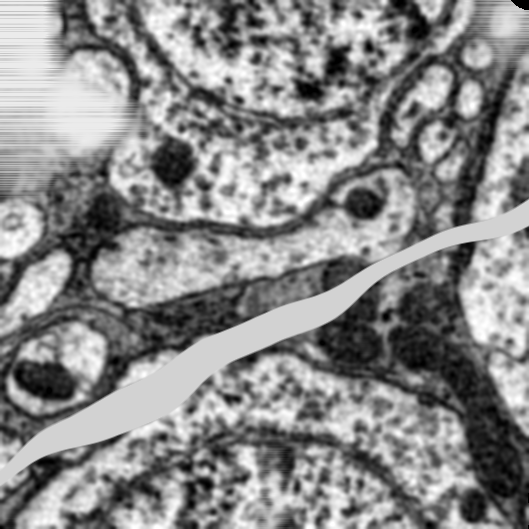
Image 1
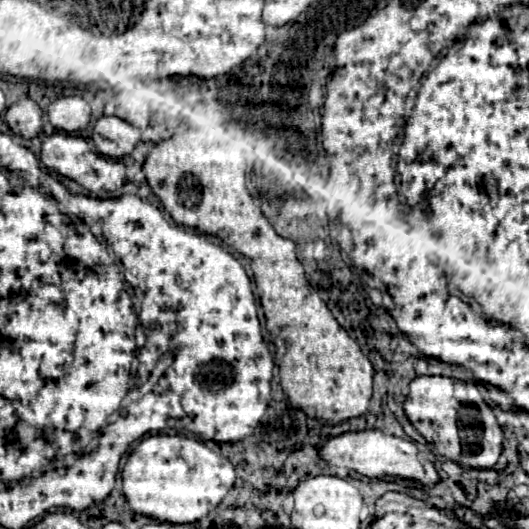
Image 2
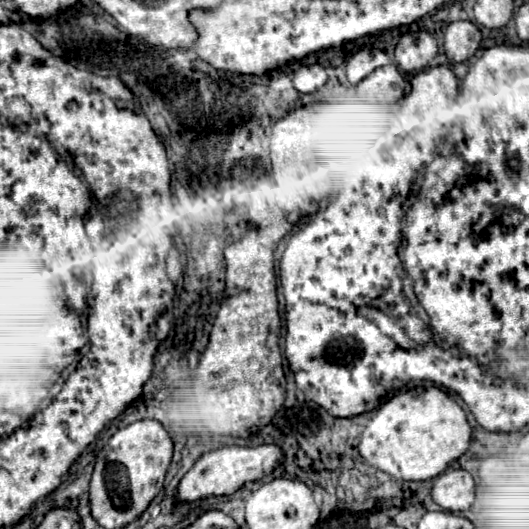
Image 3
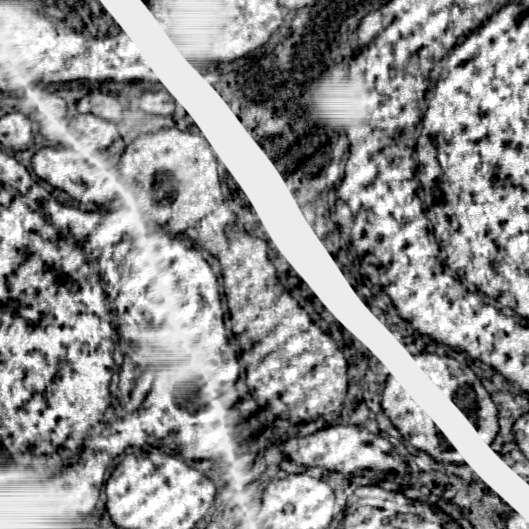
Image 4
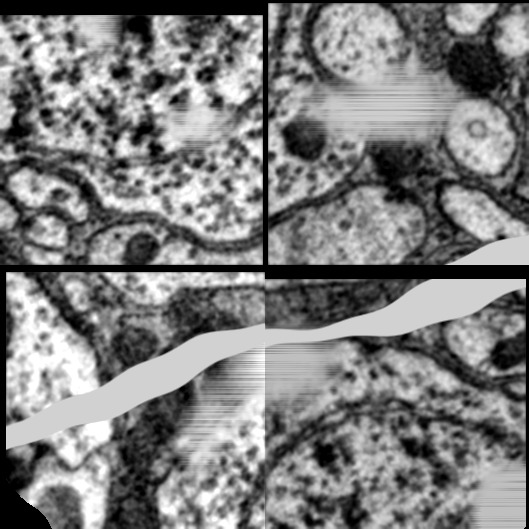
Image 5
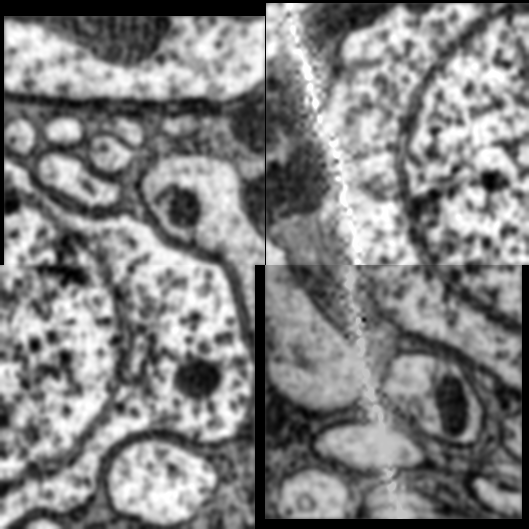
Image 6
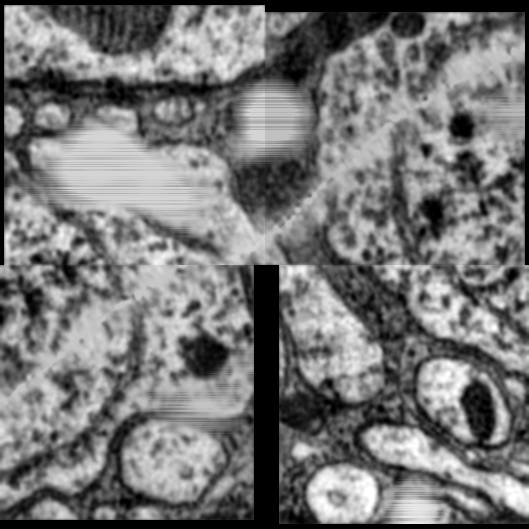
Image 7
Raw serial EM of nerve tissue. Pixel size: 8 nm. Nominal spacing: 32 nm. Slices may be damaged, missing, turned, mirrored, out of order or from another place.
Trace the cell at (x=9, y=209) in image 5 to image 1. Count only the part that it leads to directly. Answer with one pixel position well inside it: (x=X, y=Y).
(x=469, y=98)

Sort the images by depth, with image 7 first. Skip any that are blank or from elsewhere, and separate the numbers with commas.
7, 5, 1, 6, 2, 4, 3

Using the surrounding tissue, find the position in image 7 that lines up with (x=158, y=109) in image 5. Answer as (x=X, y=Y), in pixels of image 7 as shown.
(x=57, y=291)

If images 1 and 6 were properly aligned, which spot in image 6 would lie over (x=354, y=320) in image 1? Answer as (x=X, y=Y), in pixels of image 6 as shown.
(x=283, y=181)

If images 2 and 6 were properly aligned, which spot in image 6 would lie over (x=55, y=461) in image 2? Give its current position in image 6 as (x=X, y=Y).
(x=37, y=464)

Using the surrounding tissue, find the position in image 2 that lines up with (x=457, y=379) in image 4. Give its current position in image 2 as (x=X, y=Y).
(x=463, y=400)

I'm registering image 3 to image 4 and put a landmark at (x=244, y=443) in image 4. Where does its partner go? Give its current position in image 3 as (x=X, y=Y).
(x=306, y=434)

